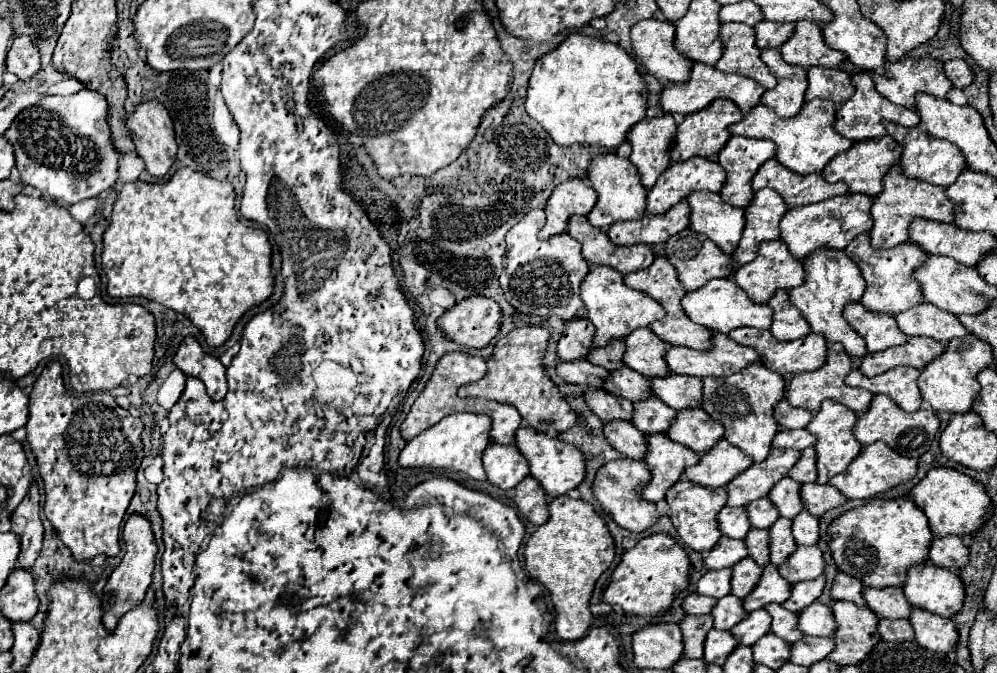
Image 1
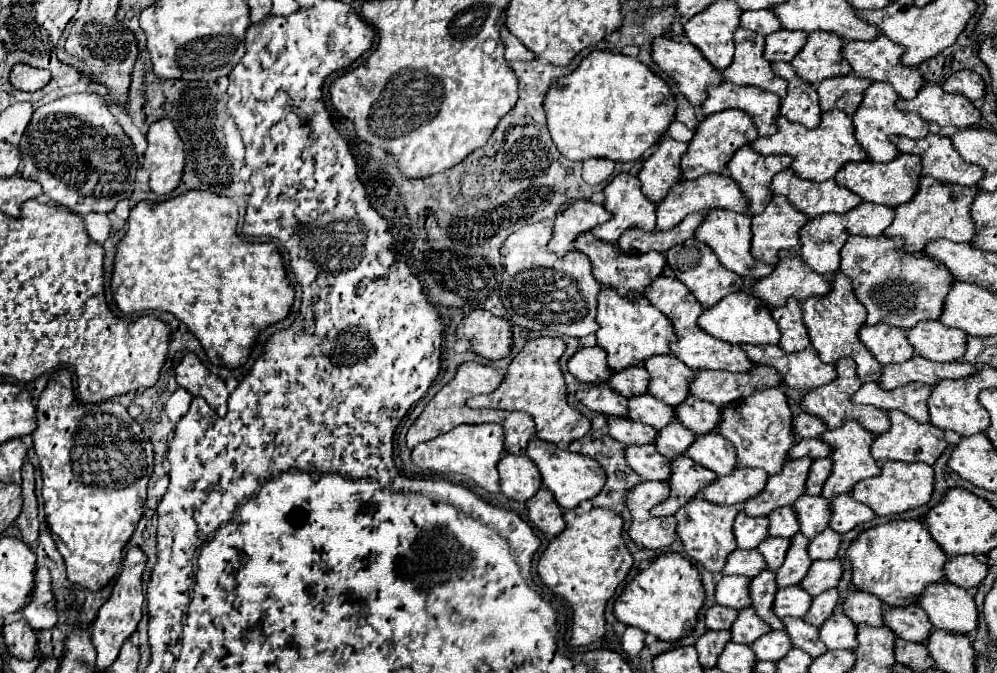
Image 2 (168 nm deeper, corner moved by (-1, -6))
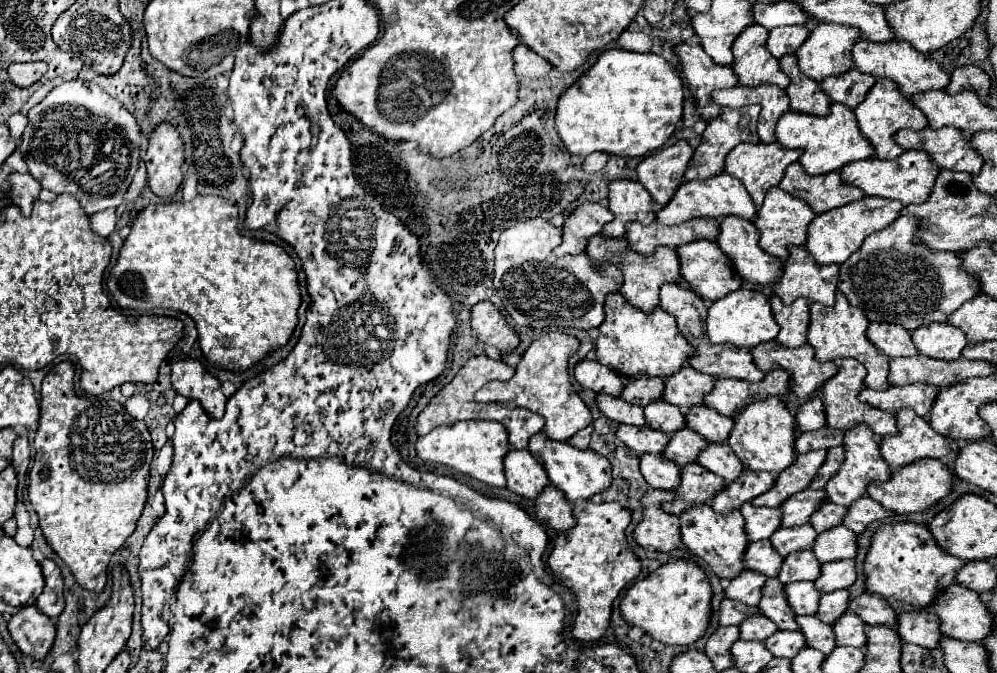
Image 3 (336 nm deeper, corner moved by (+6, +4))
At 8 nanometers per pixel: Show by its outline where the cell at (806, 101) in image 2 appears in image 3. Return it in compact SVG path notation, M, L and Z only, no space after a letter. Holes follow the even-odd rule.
M786 54L780 58L782 72L792 80L786 88L790 96L792 110L814 114L814 116L826 116L830 112L830 96L822 90L822 86L816 80L810 80L798 70L798 60L794 54Z

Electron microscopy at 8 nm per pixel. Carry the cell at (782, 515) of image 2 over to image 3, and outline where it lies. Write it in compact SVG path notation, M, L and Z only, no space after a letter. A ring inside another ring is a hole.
M806 490L806 492L798 492L798 496L792 496L790 500L786 500L786 504L782 504L782 512L786 512L786 516L782 516L782 526L802 526L808 524L812 514L818 510L820 504L824 504L828 500L826 490Z

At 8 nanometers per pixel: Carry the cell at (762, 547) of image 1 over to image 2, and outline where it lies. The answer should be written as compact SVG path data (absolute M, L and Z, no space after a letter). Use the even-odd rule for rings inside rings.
M765 538L759 546L757 546L757 550L759 550L759 554L765 558L765 564L767 564L767 568L771 570L771 572L775 572L781 564L783 564L783 560L785 560L785 550L789 548L789 538Z

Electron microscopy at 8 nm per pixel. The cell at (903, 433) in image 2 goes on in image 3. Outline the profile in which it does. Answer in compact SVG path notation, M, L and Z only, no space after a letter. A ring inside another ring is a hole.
M900 410L896 420L898 420L898 434L884 438L882 446L880 446L882 458L888 462L888 466L892 470L900 470L916 460L922 460L922 458L936 458L936 460L944 460L948 464L952 464L956 460L960 450L952 448L950 438L938 436L938 432L934 432L934 428L930 428L930 424L924 418L916 416L912 410Z

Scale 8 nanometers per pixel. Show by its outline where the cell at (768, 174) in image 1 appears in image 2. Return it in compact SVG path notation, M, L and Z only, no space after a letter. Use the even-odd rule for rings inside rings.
M791 168L779 172L773 176L769 190L773 194L785 196L799 212L803 212L809 218L827 214L827 212L849 212L863 200L849 192L843 186L837 186L835 180L825 180L825 182L811 182L797 178Z

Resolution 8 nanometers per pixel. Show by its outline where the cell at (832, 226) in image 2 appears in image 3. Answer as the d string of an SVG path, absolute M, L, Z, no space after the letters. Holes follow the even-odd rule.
M866 196L854 204L842 206L842 208L834 208L830 212L818 214L816 220L808 226L808 250L810 254L820 262L820 264L842 264L844 260L850 258L852 252L856 252L864 238L880 232L884 228L888 228L902 212L902 202L894 202L894 200L886 200L886 198L872 198Z

